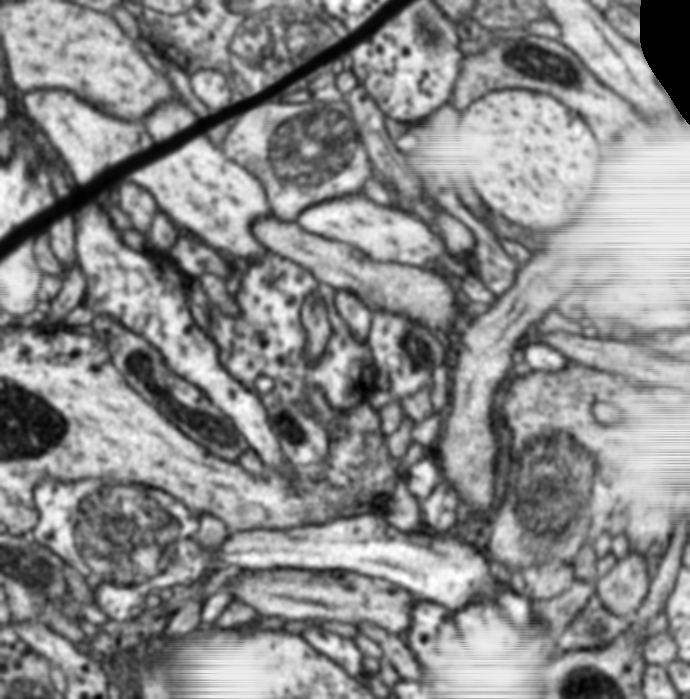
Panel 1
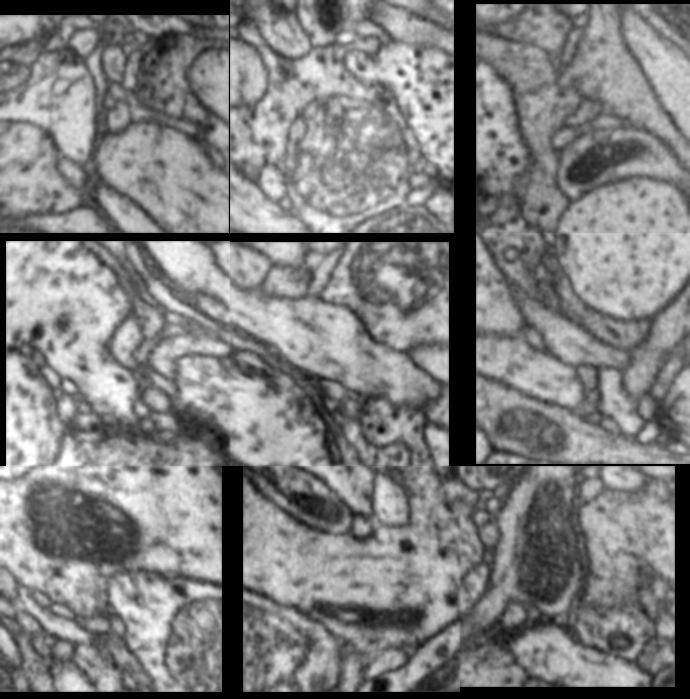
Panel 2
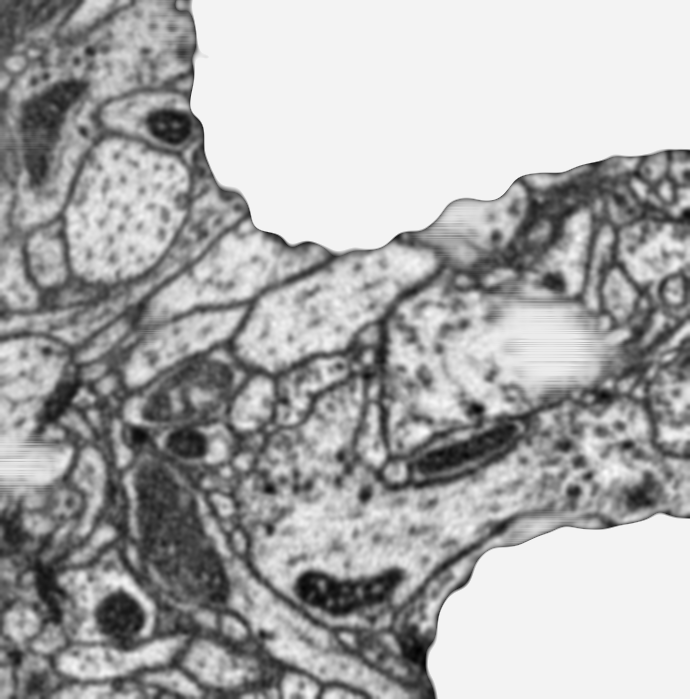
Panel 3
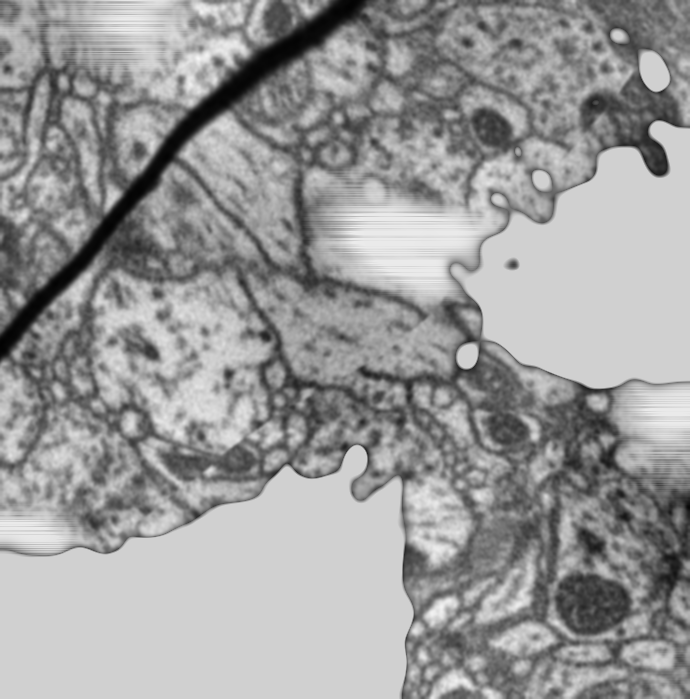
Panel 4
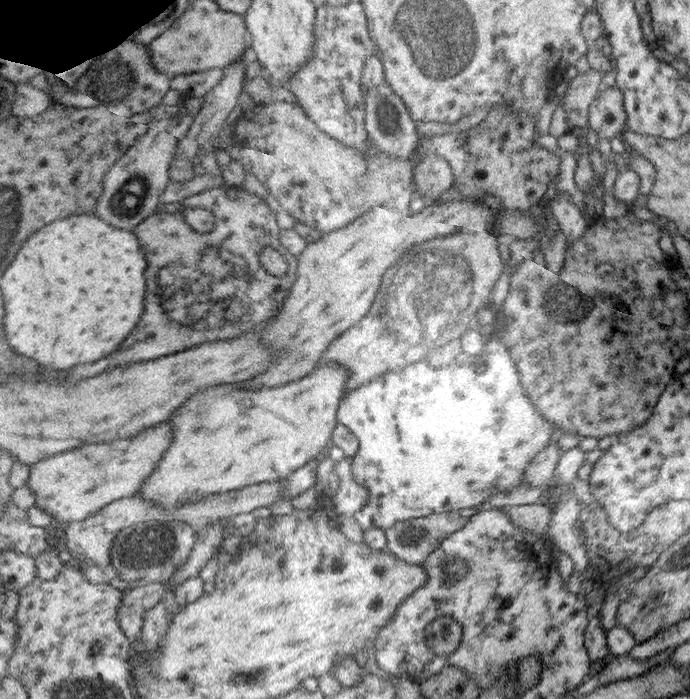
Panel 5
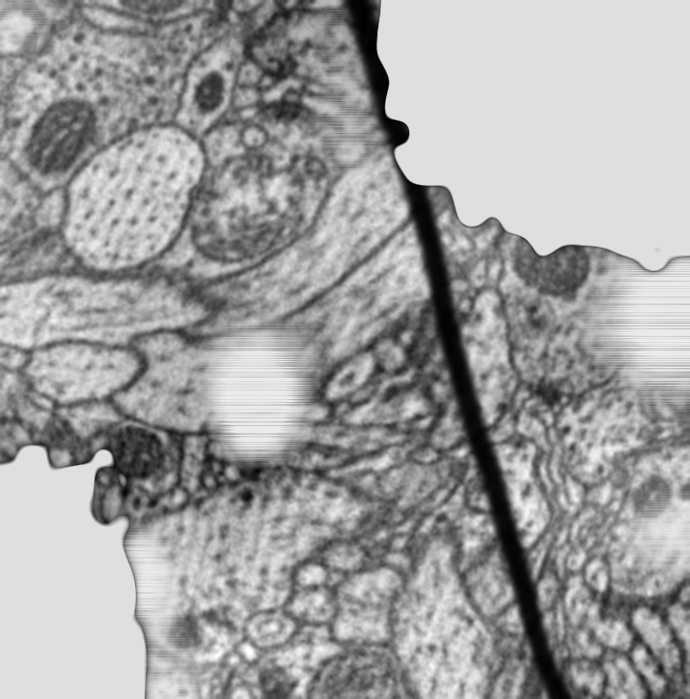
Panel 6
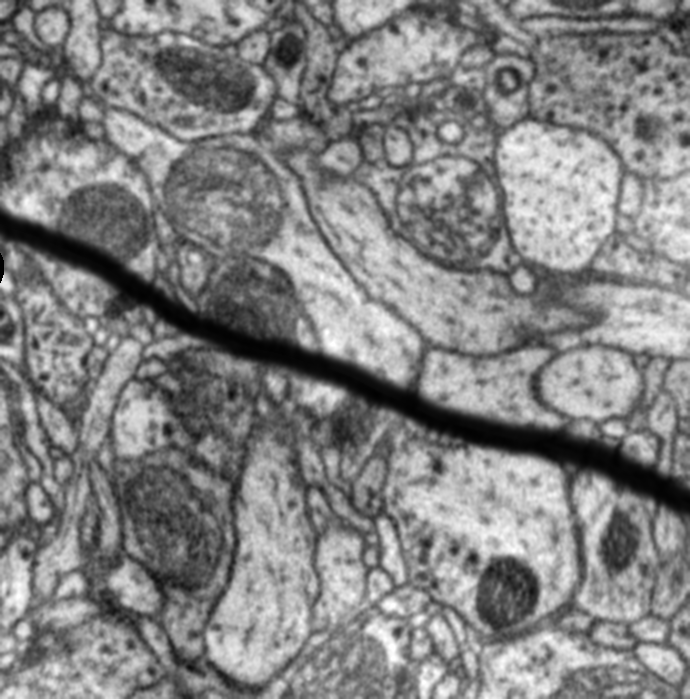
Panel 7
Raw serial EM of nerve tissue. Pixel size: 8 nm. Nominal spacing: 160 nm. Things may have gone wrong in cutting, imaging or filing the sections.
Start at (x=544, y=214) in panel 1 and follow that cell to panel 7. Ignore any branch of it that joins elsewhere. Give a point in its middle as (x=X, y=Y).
(x=560, y=195)

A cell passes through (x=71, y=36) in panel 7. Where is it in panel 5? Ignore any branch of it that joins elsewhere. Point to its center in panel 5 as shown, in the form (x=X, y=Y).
(x=573, y=223)

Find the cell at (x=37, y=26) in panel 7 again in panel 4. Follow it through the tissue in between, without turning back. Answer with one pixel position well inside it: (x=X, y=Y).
(x=57, y=43)

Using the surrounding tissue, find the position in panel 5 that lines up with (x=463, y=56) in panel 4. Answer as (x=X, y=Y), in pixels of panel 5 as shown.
(x=139, y=142)

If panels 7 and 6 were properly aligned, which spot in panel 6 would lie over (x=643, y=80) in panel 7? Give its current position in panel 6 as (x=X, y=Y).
(x=91, y=82)

